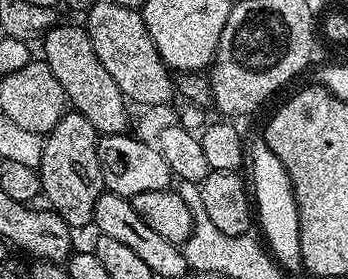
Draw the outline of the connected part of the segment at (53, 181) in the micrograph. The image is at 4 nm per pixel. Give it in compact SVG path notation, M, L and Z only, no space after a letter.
M73 110L62 113L52 131L44 136L42 153L38 163L38 176L42 179L42 196L47 200L49 211L55 212L71 229L78 230L94 219L96 198L104 191L100 166L100 133Z

